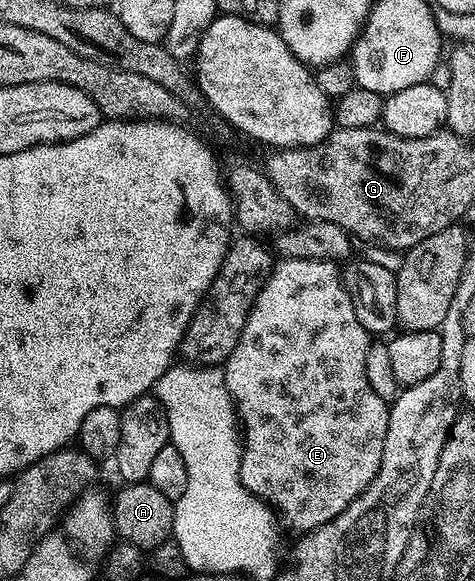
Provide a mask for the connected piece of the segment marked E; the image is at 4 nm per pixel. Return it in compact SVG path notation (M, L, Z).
M281 259L274 262L273 271L269 275L269 279L263 285L263 289L259 293L259 297L255 297L255 305L251 309L251 313L247 317L247 325L243 325L243 333L239 337L239 345L235 345L235 349L231 349L231 353L223 364L225 373L225 387L229 390L229 395L233 399L233 405L237 409L237 417L239 420L240 430L243 432L243 446L241 448L241 484L252 492L253 495L260 496L261 499L271 504L280 513L280 516L286 519L293 527L298 527L298 532L304 533L314 531L319 525L323 525L327 521L331 521L335 517L339 517L339 513L343 513L343 509L347 509L347 505L351 505L351 501L355 501L355 497L359 497L359 493L363 493L363 489L367 489L367 485L371 485L371 481L375 477L375 473L379 473L379 461L383 461L383 441L387 441L387 421L389 420L390 404L383 397L379 397L379 393L375 393L375 389L371 389L371 385L367 385L367 369L365 361L367 359L367 349L371 342L370 332L363 329L363 325L359 325L359 317L355 317L355 309L351 305L349 292L339 276L337 275L338 264L333 261L322 261L319 259Z

